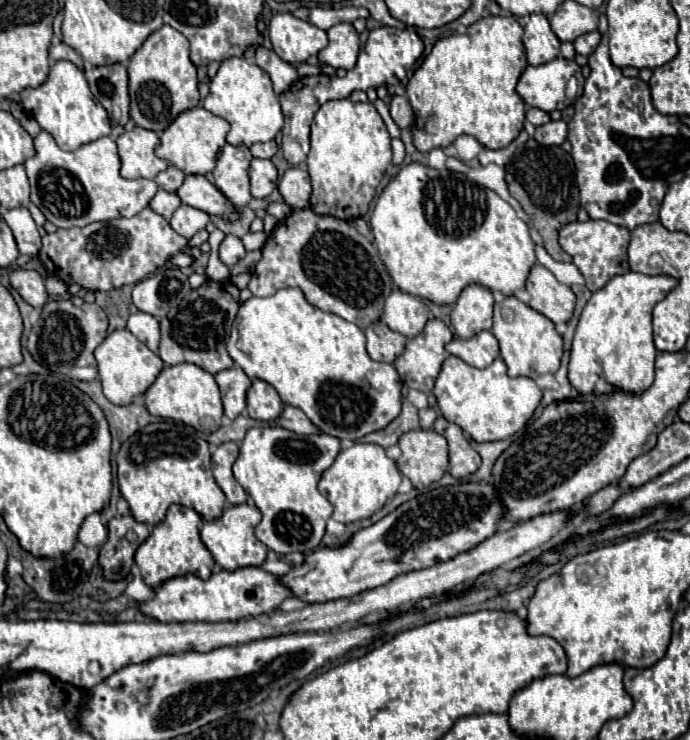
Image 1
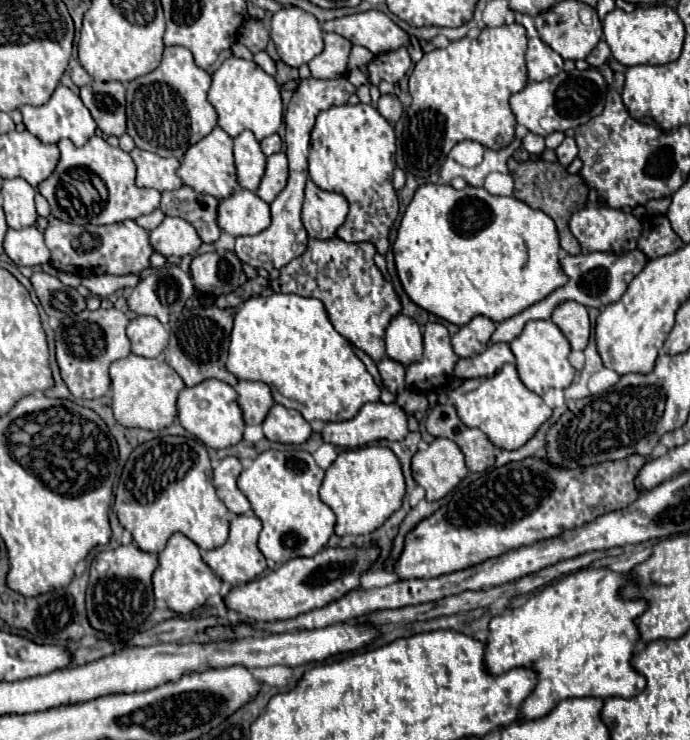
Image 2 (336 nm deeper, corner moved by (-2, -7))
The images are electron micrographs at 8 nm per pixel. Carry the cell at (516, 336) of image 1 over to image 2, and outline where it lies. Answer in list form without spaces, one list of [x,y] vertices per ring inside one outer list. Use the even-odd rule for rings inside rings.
[[[532,320],[524,326],[522,334],[510,342],[510,348],[516,356],[516,368],[522,384],[542,396],[550,388],[568,388],[576,376],[574,366],[568,360],[570,344],[564,338],[562,330],[552,320]]]

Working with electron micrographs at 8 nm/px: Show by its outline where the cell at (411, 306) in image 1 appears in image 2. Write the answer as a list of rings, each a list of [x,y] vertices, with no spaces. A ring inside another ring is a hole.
[[[396,316],[386,330],[386,354],[388,358],[408,366],[422,356],[422,332],[420,326],[408,316]]]

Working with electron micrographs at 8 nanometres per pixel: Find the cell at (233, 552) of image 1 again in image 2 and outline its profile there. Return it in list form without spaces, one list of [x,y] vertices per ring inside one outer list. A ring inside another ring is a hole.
[[[254,514],[234,516],[230,522],[230,536],[228,536],[226,544],[204,552],[204,556],[202,556],[204,562],[212,568],[212,572],[216,572],[216,576],[220,576],[220,580],[230,582],[232,586],[240,586],[240,584],[246,584],[246,582],[258,578],[266,570],[266,558],[256,546],[260,530],[262,530],[262,522]]]

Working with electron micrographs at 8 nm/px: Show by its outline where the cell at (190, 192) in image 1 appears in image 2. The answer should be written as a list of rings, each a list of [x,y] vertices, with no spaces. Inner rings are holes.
[[[236,190],[218,206],[218,226],[232,236],[258,234],[270,226],[270,206],[250,190]]]

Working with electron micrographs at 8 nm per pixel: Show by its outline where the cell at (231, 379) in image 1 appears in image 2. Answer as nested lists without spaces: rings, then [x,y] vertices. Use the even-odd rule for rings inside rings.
[[[240,380],[236,384],[236,392],[238,392],[238,404],[244,412],[244,422],[246,424],[262,424],[268,410],[274,406],[270,386],[264,382]]]

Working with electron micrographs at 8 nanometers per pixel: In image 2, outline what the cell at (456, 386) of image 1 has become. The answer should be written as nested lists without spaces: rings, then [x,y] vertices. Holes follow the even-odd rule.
[[[504,364],[500,372],[490,378],[466,380],[460,388],[448,390],[448,396],[454,400],[460,420],[470,428],[480,428],[490,442],[502,450],[518,450],[524,446],[552,416],[552,408],[520,382],[514,364]]]

